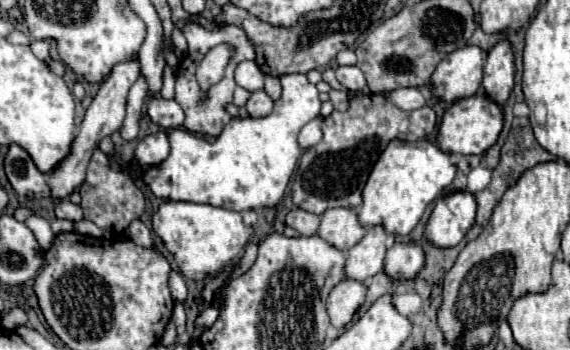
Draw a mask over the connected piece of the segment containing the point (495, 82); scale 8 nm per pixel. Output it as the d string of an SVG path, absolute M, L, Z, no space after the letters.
M507 40L495 44L487 54L483 66L483 88L489 100L497 100L497 104L505 104L515 78L515 64L513 64L513 50Z

